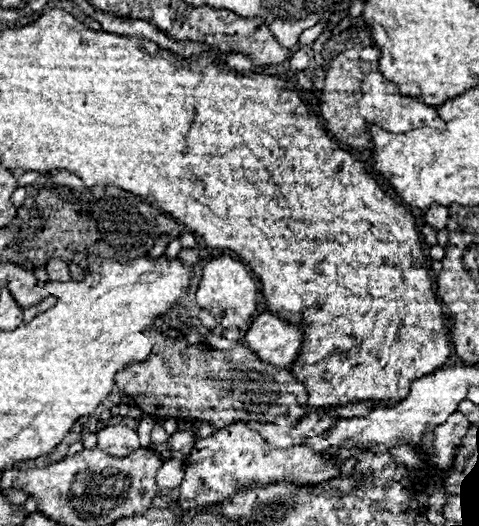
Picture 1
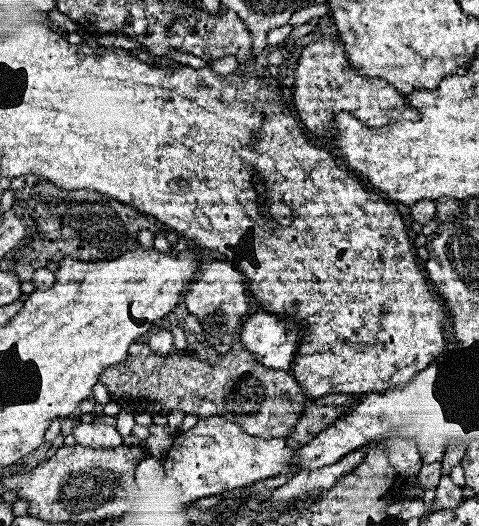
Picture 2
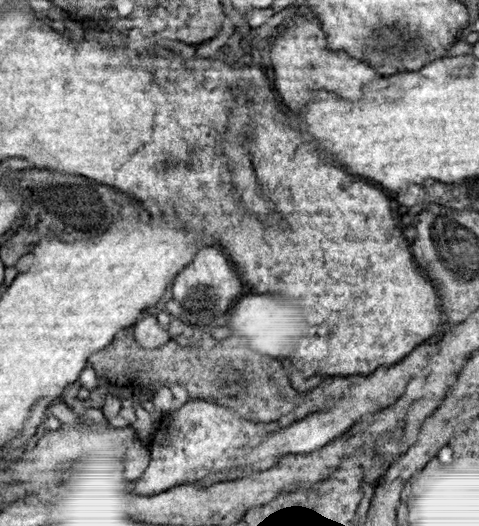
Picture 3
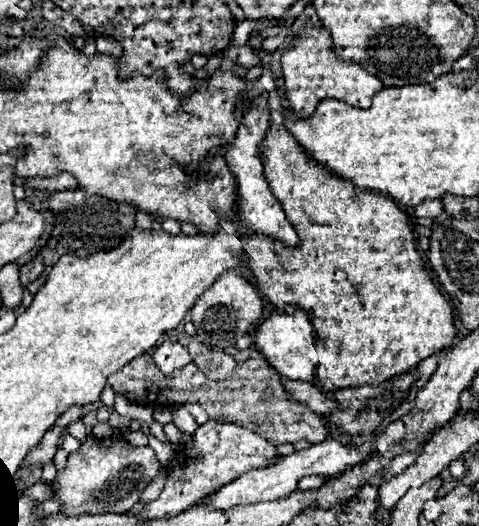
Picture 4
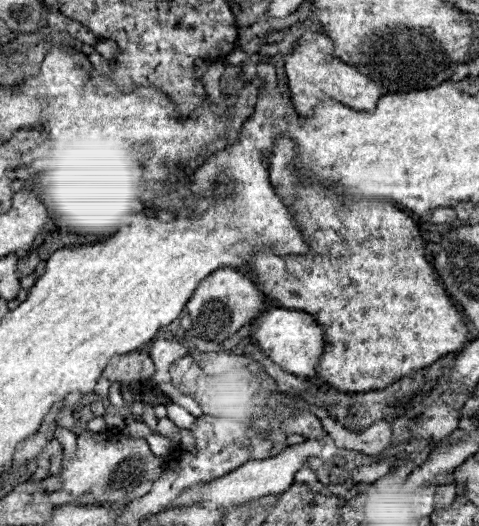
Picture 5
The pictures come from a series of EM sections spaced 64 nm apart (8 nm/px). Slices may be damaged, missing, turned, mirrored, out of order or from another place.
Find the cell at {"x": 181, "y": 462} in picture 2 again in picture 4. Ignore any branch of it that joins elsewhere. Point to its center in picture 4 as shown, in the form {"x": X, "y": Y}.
{"x": 220, "y": 454}

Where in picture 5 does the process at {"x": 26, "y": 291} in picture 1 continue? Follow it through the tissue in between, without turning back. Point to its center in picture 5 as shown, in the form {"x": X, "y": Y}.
{"x": 5, "y": 271}

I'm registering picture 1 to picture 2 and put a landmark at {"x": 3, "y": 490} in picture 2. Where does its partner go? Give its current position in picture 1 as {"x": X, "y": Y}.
{"x": 22, "y": 486}

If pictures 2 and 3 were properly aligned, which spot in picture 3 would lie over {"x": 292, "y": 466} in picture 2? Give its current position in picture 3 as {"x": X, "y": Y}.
{"x": 278, "y": 449}

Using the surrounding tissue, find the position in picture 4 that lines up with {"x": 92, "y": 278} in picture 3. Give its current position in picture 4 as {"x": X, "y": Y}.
{"x": 112, "y": 299}

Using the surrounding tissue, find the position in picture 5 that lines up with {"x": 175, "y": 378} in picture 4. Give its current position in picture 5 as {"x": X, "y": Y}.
{"x": 170, "y": 372}

